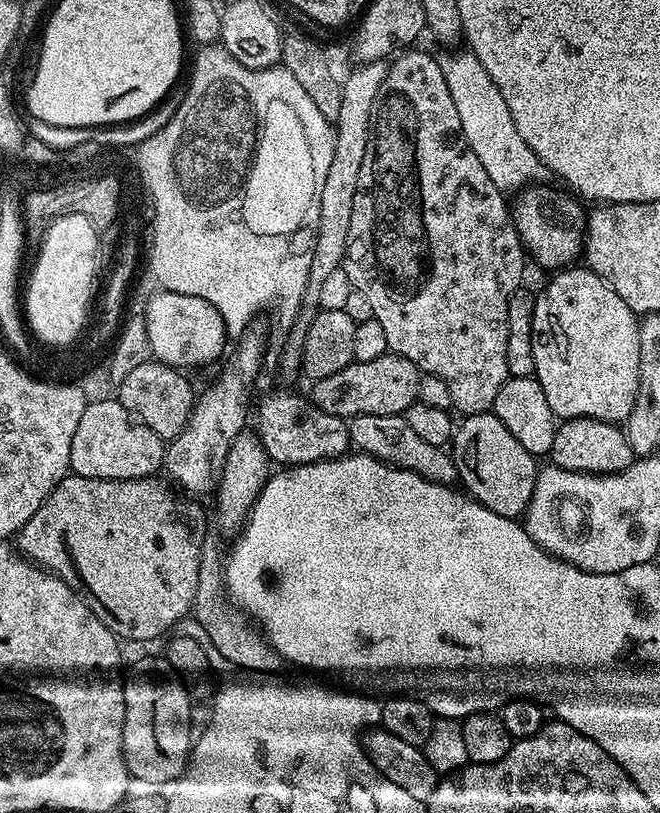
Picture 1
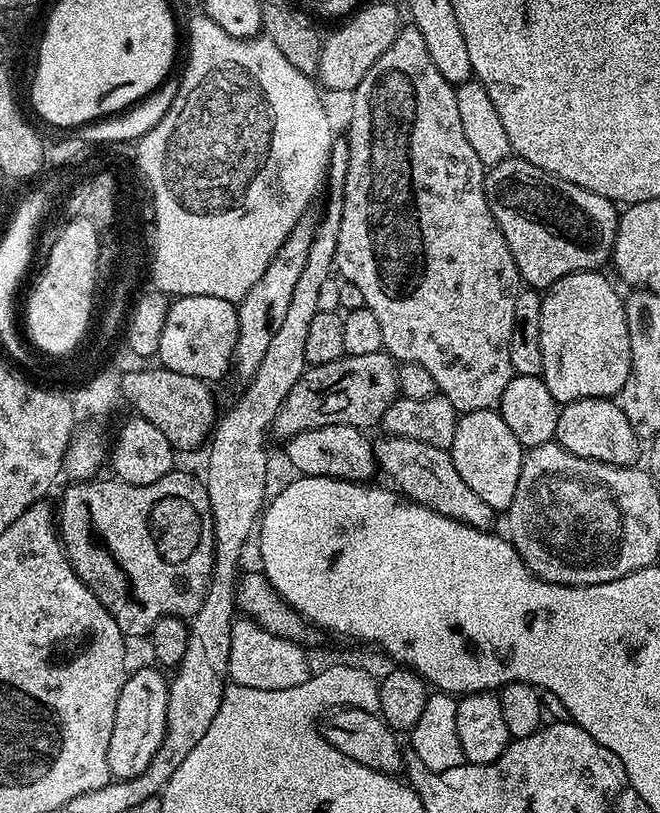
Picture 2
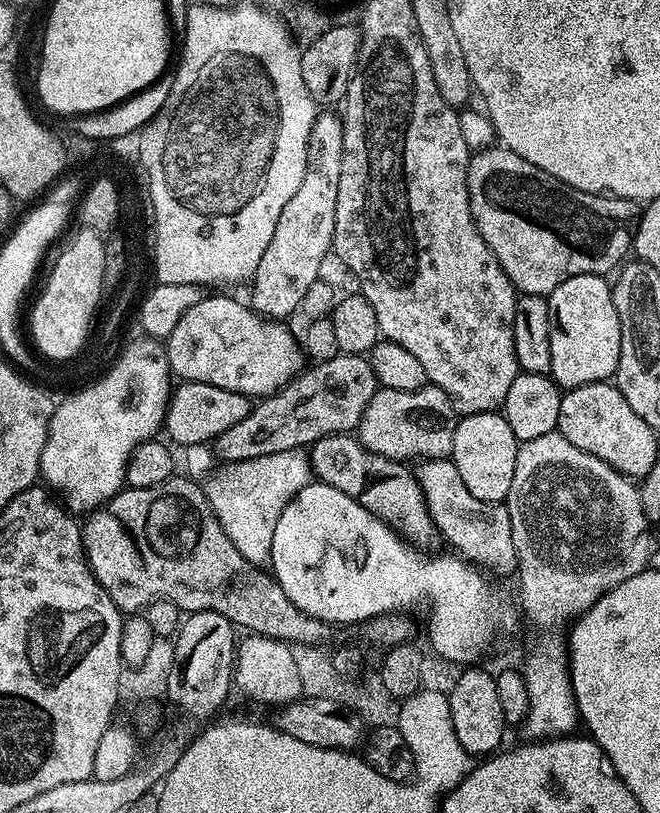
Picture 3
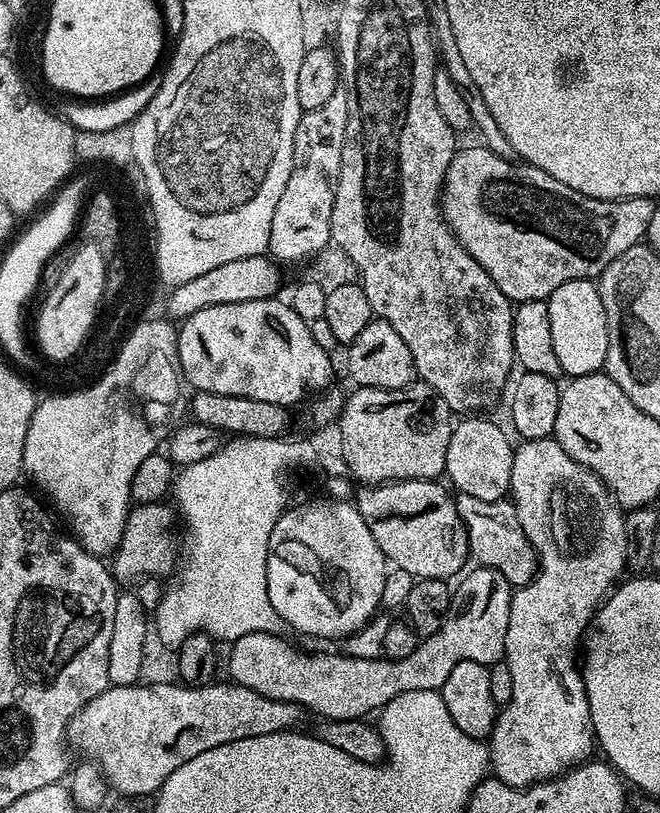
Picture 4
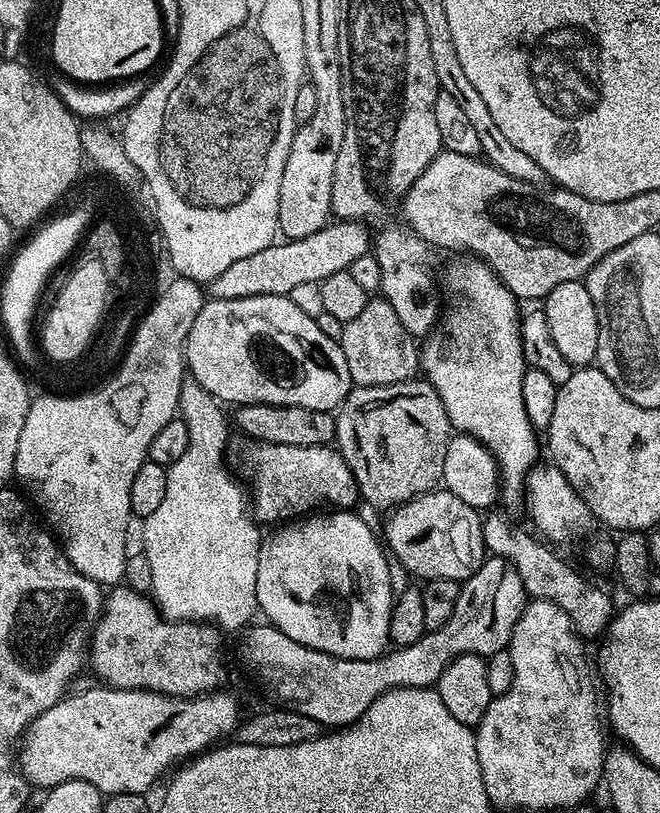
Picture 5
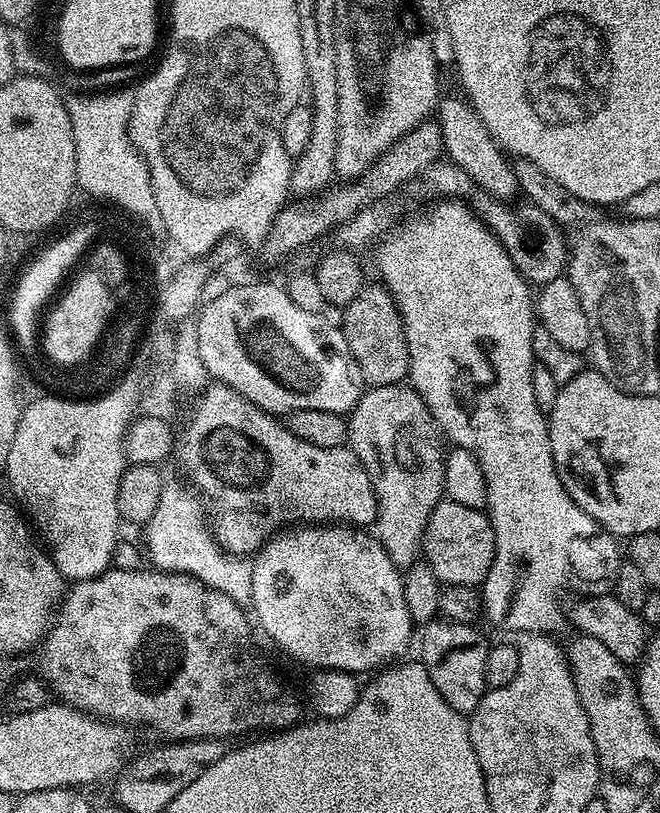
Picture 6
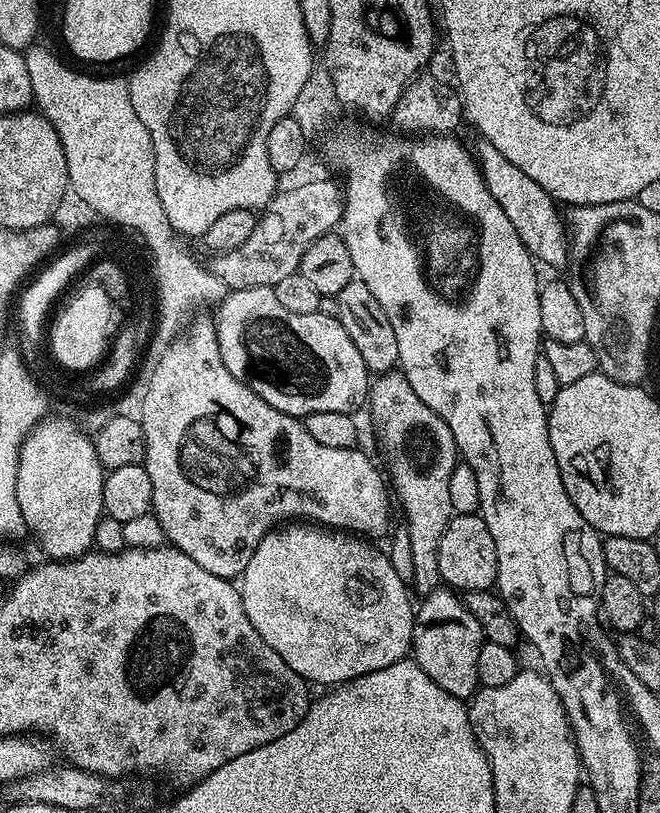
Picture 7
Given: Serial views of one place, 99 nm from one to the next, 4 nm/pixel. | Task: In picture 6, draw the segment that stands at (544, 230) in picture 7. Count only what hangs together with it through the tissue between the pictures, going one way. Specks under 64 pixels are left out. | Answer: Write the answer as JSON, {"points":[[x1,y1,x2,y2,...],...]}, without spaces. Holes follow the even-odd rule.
{"points":[[457,95,458,97,446,96,439,101,434,112,434,123,442,130,444,156,451,163,457,164,472,179,473,185,481,193,491,196,493,200,511,201,515,197,512,195,517,195,520,192,513,161,497,144,490,134,490,130,486,130,482,118,478,118,478,114,467,99,461,98,459,95]]}

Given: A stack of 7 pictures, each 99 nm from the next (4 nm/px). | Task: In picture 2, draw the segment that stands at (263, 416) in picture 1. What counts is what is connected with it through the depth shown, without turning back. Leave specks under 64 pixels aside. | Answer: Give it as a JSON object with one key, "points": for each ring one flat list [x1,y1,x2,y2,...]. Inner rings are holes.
{"points":[[318,426,318,430,302,430,302,434,292,436,286,442,286,448,288,448,288,460,297,469,295,470,301,476,332,476,335,480,355,480,357,482,368,482,373,479,372,475,377,475,378,465,376,463,376,455,372,452,372,440,369,439,361,429,354,426]]}

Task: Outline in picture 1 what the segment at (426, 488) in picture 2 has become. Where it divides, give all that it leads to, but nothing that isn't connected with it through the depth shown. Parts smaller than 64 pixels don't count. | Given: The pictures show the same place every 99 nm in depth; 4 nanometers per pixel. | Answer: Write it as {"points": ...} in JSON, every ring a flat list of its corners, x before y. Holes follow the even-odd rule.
{"points":[[362,414,351,417,348,420,348,442,357,453,416,472,427,480,438,480,442,484,451,485,457,479,456,463,452,461,451,455,444,448,430,446,430,442,418,438,418,434,410,430,407,415]]}

